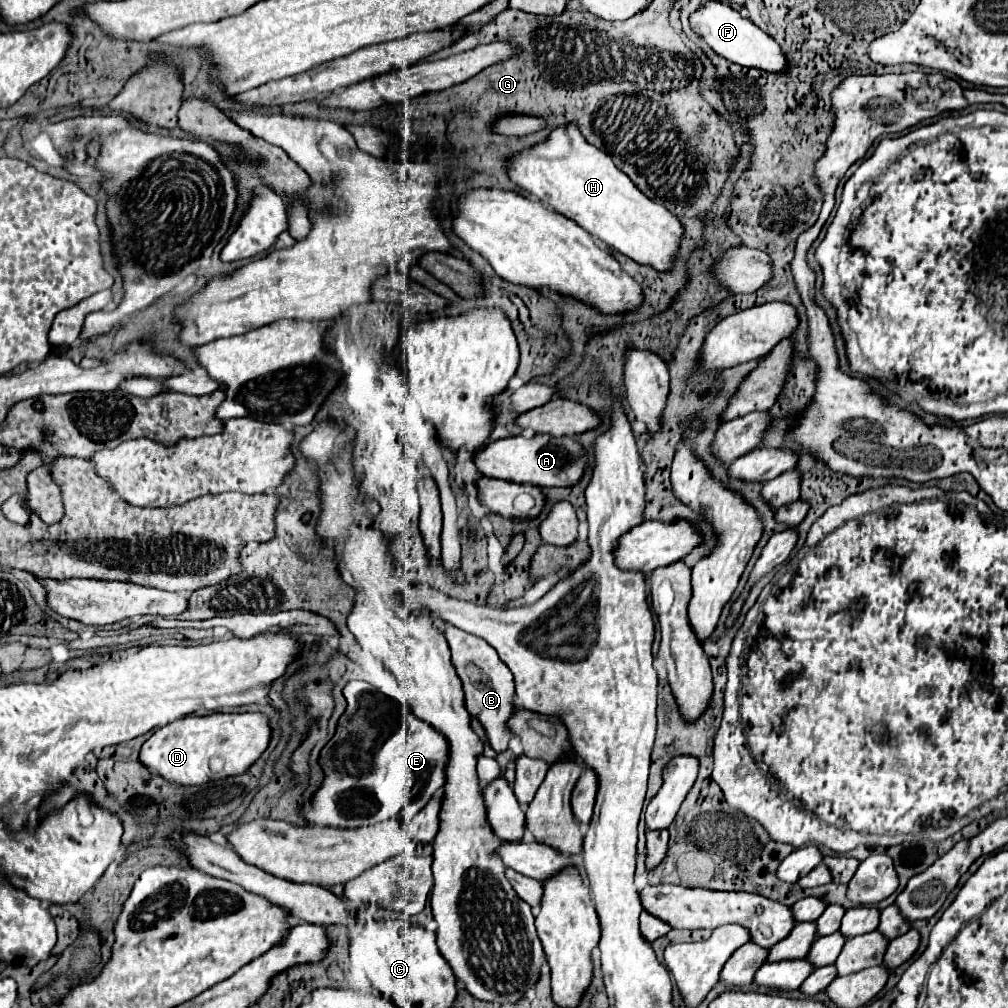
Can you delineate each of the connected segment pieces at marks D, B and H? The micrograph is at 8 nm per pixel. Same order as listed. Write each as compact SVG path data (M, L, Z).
M259 712L247 714L207 714L189 716L171 722L153 732L153 736L143 744L139 760L143 766L173 780L177 784L205 784L209 780L221 780L227 776L239 776L249 770L251 764L267 750L271 740L269 718Z
M447 626L445 638L451 646L459 646L459 648L451 648L451 662L463 682L465 704L467 704L469 714L475 716L479 720L479 724L485 728L489 746L497 754L505 752L509 748L509 740L511 740L511 734L507 730L507 722L515 714L515 708L519 708L515 702L515 684L513 684L511 670L499 660L495 648L491 648L479 636L467 634L455 626Z
M567 124L553 130L543 144L517 154L509 168L511 180L633 262L651 266L657 272L673 270L685 234L681 220L639 192L603 150L591 146L579 134L575 124Z

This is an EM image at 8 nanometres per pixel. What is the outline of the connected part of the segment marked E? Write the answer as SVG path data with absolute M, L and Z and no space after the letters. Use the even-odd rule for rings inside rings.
M347 682L343 688L347 708L337 722L331 740L319 752L323 780L309 802L301 808L301 816L309 824L333 828L361 828L395 818L403 808L409 816L417 814L429 798L443 786L443 762L447 762L447 740L429 724L415 718L407 706L401 708L395 700L383 696L367 682Z

